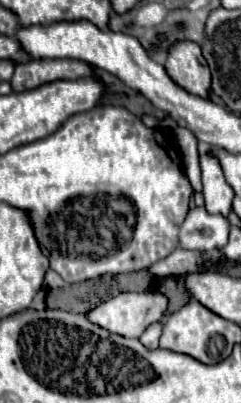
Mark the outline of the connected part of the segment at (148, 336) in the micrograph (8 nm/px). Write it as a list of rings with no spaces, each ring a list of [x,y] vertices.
[[[160,323],[150,325],[150,327],[142,333],[142,337],[140,337],[142,345],[144,345],[144,347],[148,347],[148,349],[158,349],[158,339],[160,339],[160,333],[162,333],[162,325],[160,325]]]

